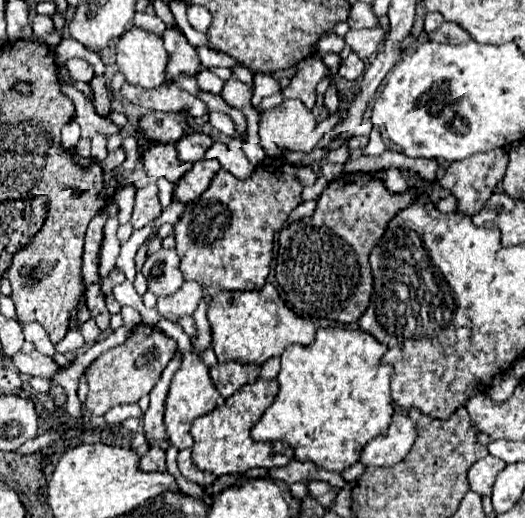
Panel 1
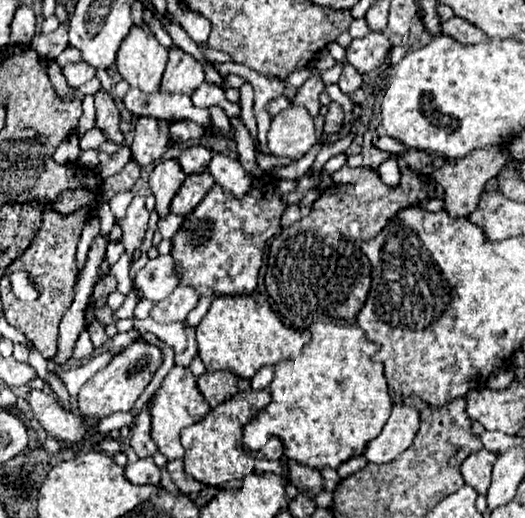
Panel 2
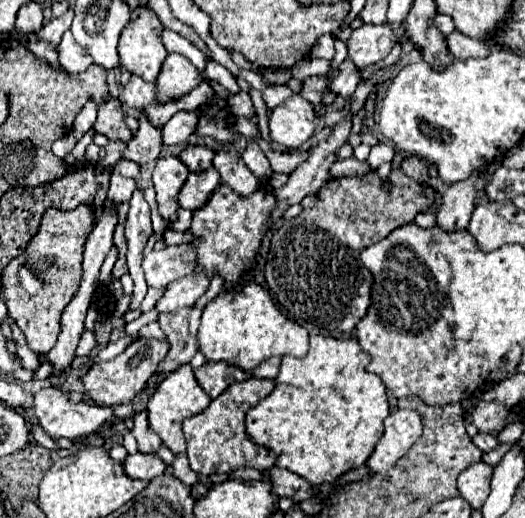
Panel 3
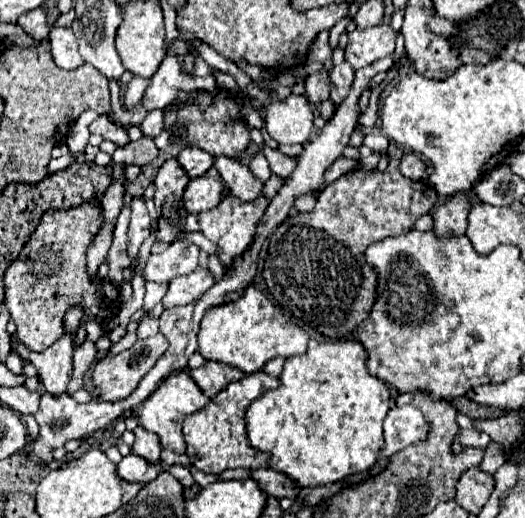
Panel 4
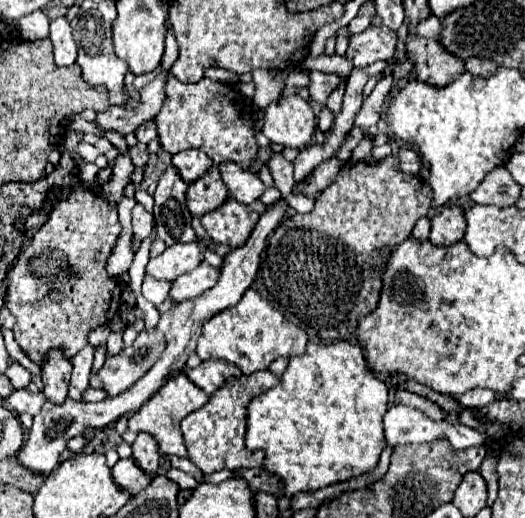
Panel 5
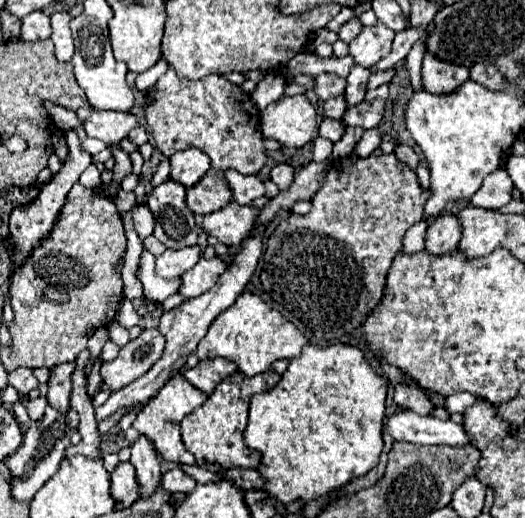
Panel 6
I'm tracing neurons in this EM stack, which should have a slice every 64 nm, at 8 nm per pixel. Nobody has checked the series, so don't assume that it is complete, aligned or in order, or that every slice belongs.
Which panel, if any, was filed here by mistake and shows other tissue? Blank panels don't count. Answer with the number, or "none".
none

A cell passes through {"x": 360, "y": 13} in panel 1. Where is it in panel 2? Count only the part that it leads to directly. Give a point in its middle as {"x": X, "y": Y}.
{"x": 359, "y": 28}

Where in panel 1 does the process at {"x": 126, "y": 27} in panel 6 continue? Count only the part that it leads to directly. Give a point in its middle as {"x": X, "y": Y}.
{"x": 143, "y": 60}

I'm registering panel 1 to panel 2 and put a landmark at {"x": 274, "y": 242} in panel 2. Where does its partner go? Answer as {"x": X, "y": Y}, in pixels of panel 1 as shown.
{"x": 283, "y": 232}

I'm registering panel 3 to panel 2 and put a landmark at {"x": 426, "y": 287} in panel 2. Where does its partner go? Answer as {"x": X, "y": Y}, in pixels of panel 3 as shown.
{"x": 423, "y": 296}

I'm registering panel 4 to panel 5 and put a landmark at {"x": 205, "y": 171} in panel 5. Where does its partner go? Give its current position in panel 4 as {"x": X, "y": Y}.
{"x": 205, "y": 171}

